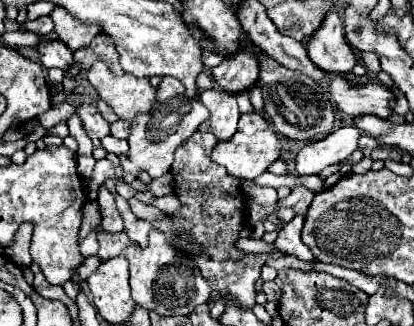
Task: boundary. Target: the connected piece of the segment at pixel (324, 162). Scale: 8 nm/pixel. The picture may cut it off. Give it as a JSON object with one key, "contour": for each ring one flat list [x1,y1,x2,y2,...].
{"contour":[[341,127,321,141,305,145,295,157,297,175,321,173,325,167,347,159,357,149,357,139,359,139,357,127]]}

